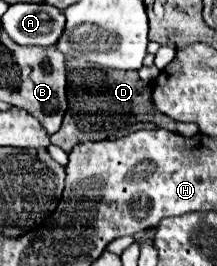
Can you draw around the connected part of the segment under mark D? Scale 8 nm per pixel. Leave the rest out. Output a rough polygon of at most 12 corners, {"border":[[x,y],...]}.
{"border":[[70,59],[68,111],[50,141],[118,139],[136,123],[192,137],[152,107],[138,71]]}

